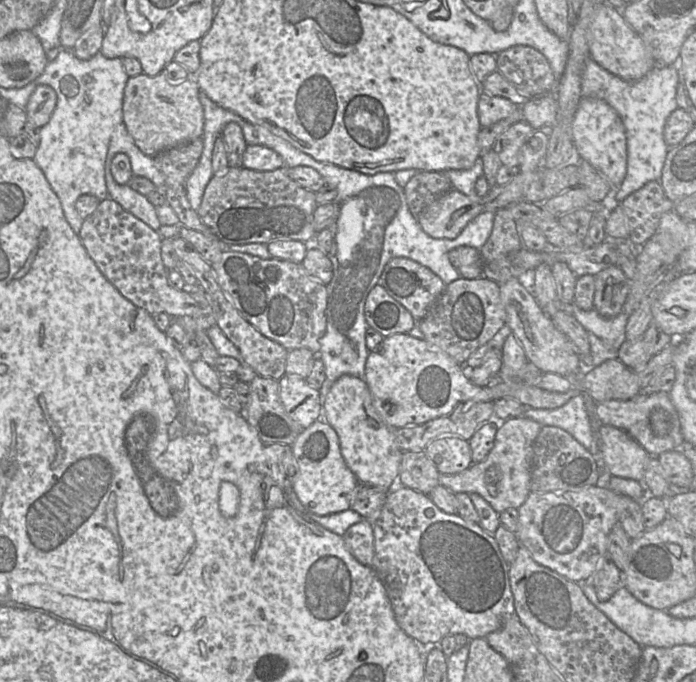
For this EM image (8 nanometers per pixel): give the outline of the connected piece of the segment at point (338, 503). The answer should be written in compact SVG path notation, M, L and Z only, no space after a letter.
M315 421L298 435L291 449L297 462L292 501L300 512L329 515L350 509L359 481L344 461L333 427L325 421Z

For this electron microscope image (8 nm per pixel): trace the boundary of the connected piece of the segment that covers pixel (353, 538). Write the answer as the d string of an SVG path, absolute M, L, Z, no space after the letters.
M368 519L350 526L342 536L344 543L355 559L365 566L373 567L374 532Z

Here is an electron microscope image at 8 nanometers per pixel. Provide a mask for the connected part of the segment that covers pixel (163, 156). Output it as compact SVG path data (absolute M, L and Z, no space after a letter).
M199 137L151 158L165 177L162 190L166 196L166 204L175 211L180 224L207 237L216 237L201 221L197 212L191 208L186 192L187 180L197 166L202 150L203 139Z

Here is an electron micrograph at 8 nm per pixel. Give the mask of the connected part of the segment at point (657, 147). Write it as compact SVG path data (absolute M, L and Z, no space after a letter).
M588 58L581 78L581 98L592 97L607 102L620 116L626 131L627 139L627 172L618 188L615 188L612 203L620 203L633 192L642 188L650 181L660 180L669 146L664 140L664 126L669 115L678 108L676 100L677 86L680 81L678 65L656 66L637 81L626 81L608 72Z

